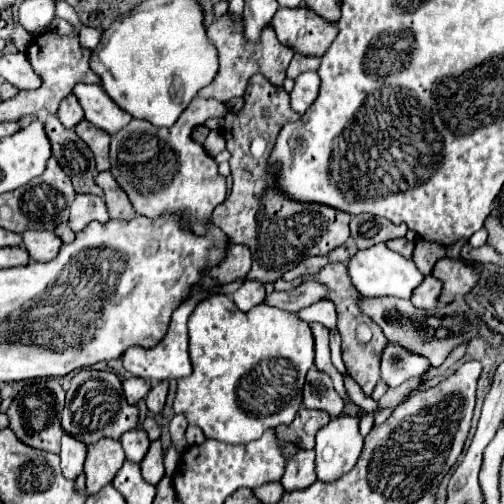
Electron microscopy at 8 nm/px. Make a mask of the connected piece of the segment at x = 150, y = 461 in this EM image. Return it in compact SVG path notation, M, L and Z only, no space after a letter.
M154 440L150 444L150 450L148 454L144 456L144 460L140 462L140 468L142 468L142 476L146 482L150 484L158 484L162 478L164 478L164 464L162 464L162 444L160 440Z

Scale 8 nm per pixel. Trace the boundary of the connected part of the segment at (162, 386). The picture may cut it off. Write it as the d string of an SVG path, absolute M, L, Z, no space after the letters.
M158 382L152 386L152 390L146 396L146 404L148 410L154 414L160 414L164 410L166 404L166 394L168 394L168 382Z

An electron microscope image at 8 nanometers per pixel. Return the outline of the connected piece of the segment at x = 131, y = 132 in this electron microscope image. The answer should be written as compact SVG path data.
M194 98L188 108L182 112L178 122L172 128L158 128L150 124L148 120L132 120L128 126L124 126L116 136L112 136L110 144L110 162L112 162L112 176L122 186L122 190L128 194L136 214L146 218L160 218L164 214L176 214L180 216L180 226L186 228L192 234L206 234L208 222L212 210L226 200L226 180L218 174L216 160L206 154L202 144L196 144L192 140L192 130L200 124L204 124L208 118L220 118L224 116L226 106L218 100L204 100Z

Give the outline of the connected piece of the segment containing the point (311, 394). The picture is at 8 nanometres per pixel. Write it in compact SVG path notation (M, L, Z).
M312 368L306 376L304 384L304 406L316 408L328 412L332 418L340 416L344 410L344 402L338 396L338 392L332 386L332 380L328 374Z

